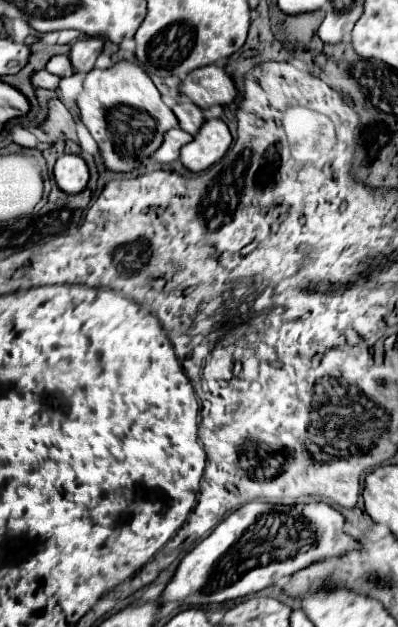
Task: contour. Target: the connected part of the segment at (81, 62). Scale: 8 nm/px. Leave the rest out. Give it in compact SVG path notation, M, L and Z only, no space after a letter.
M84 37L76 41L70 51L70 59L76 73L88 73L94 67L94 61L102 49L104 49L102 37Z

